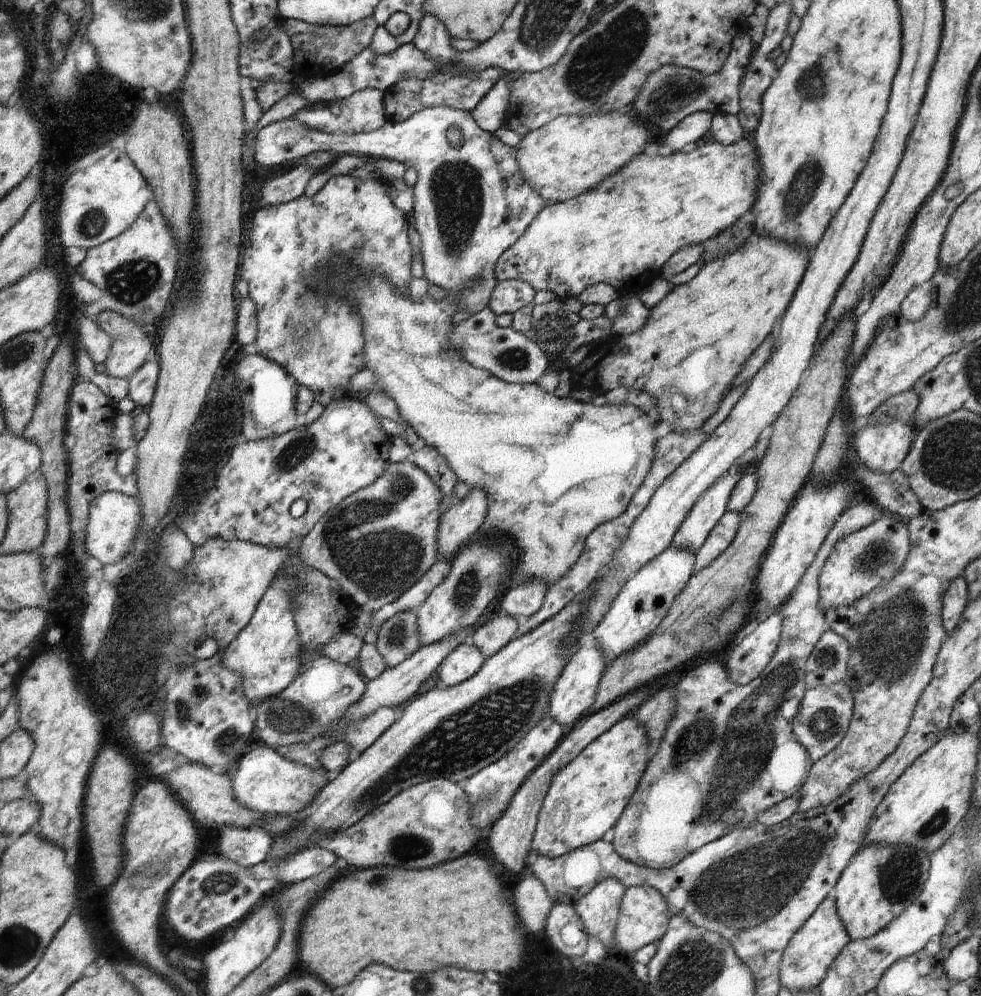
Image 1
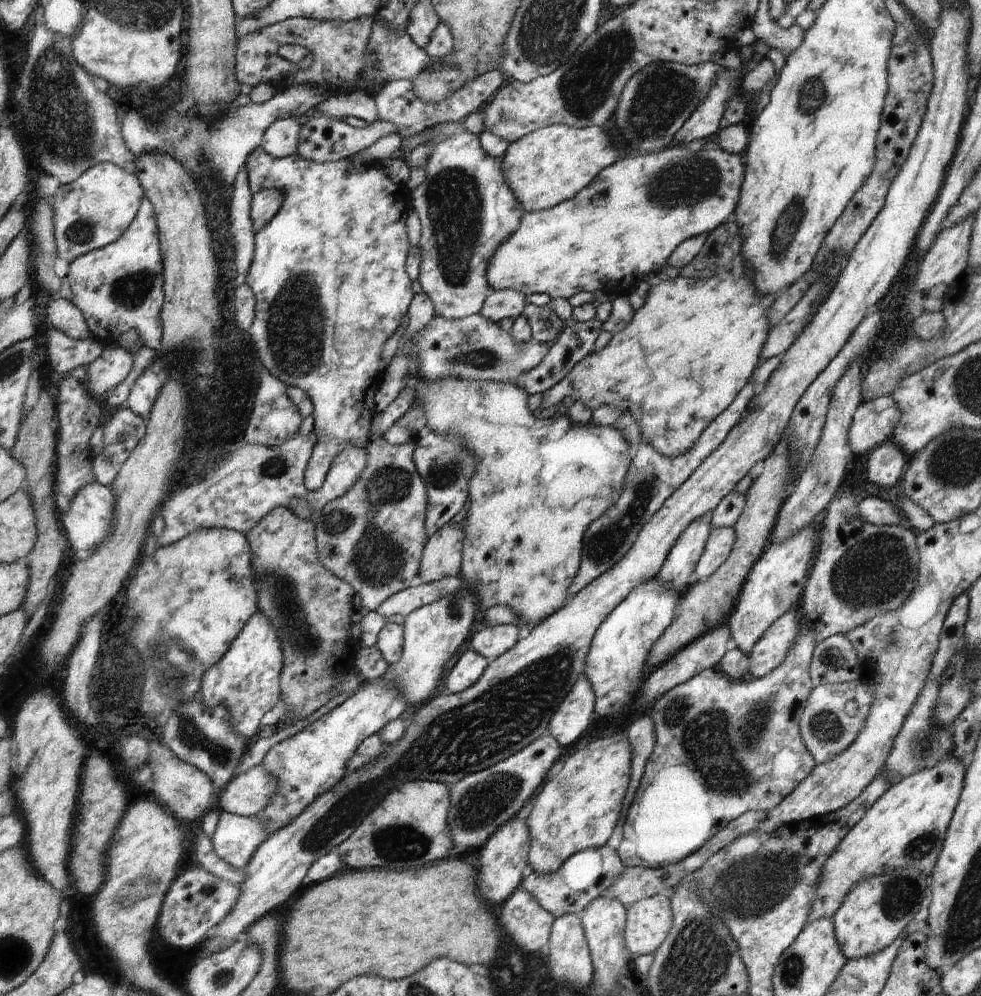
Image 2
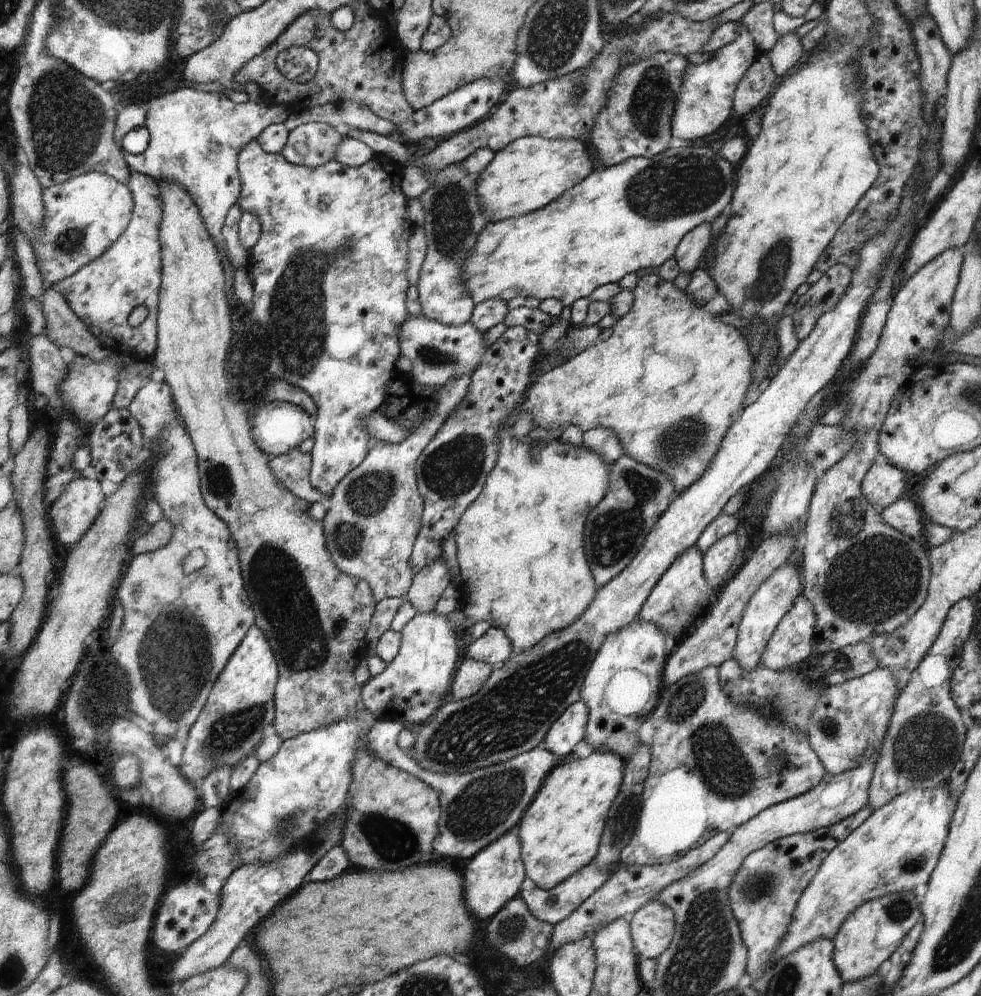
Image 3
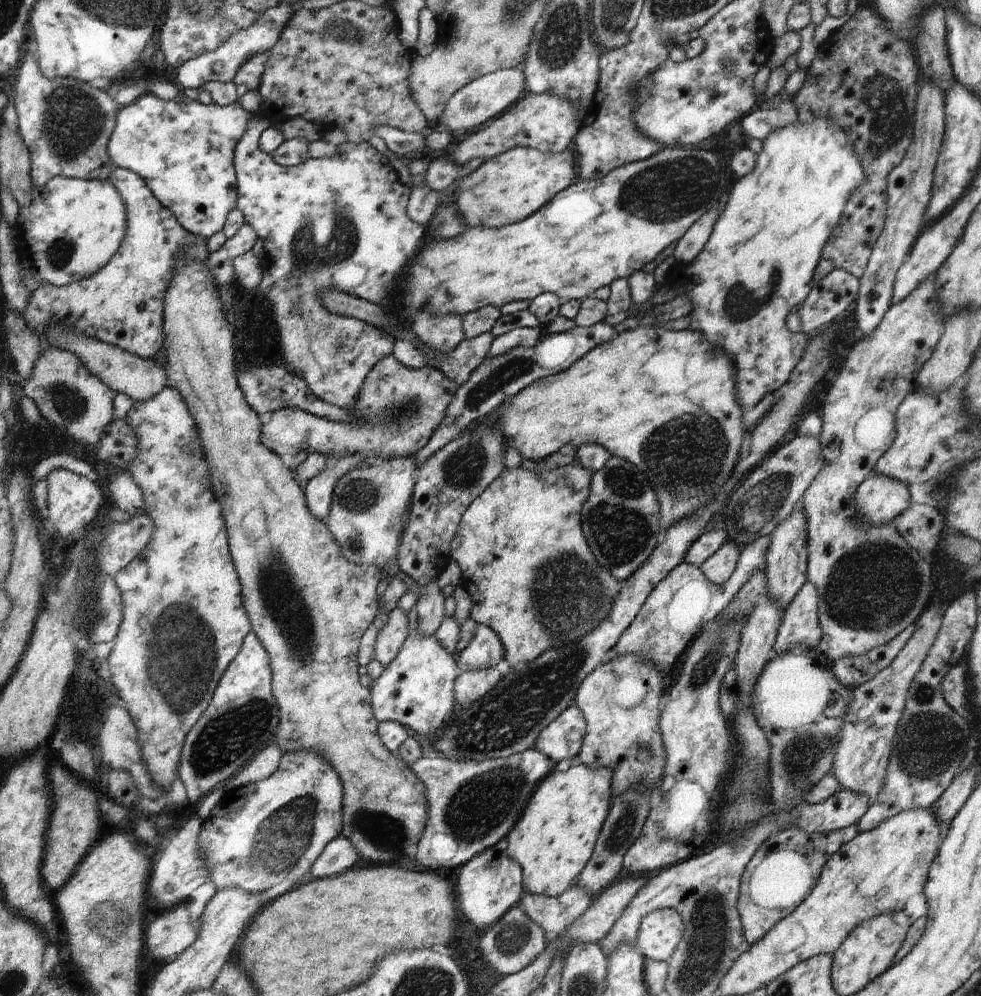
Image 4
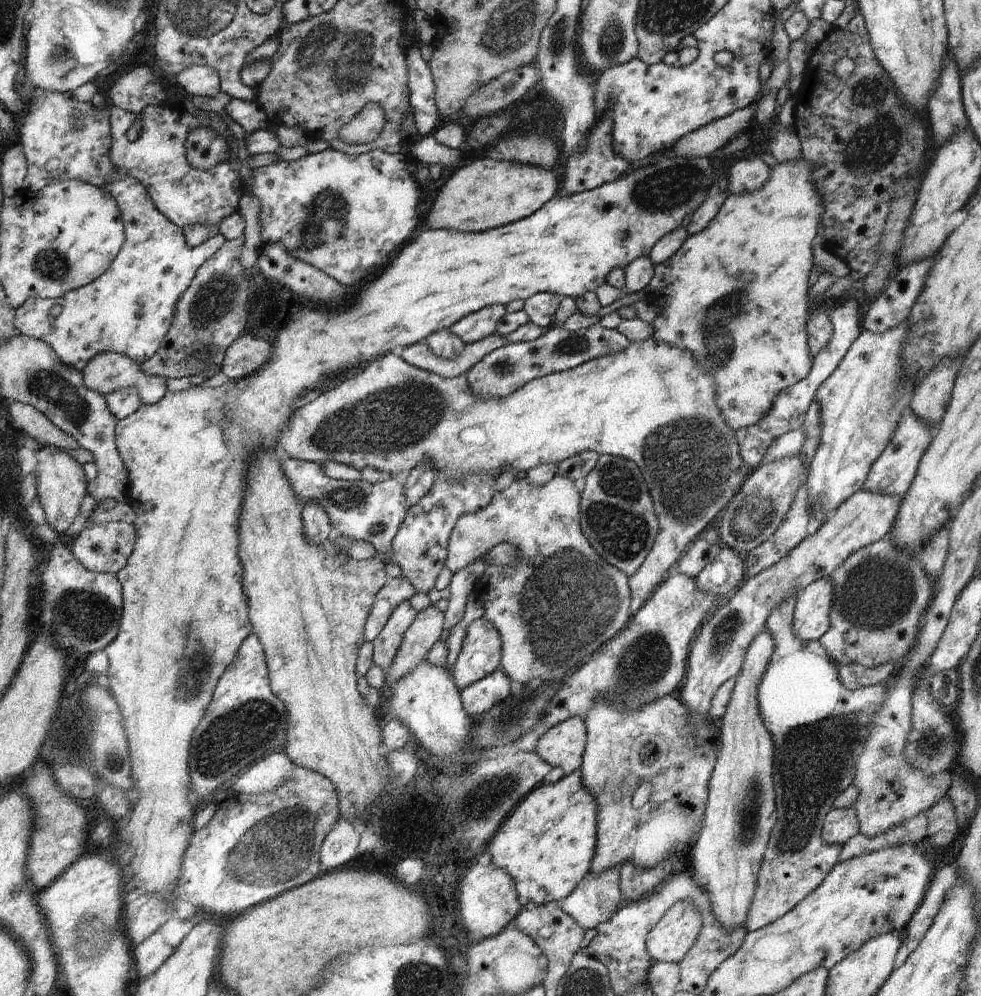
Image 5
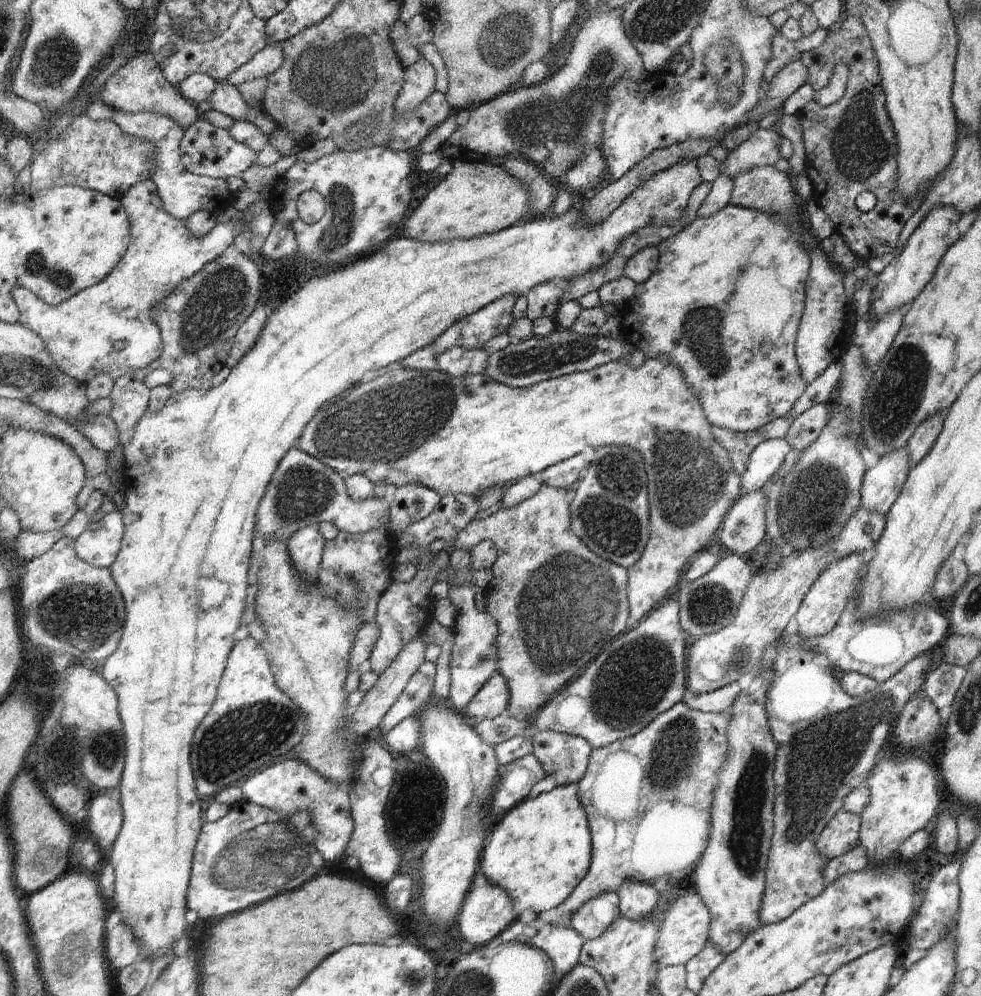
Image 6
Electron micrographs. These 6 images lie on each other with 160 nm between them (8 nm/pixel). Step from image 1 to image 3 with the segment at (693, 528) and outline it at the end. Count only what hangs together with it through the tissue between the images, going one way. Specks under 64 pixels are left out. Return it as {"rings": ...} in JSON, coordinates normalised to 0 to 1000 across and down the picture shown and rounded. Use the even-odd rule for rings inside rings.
{"rings":[[[704,548],[689,560],[669,585],[654,607],[649,621],[668,626],[680,639],[684,649],[697,643],[701,638],[701,631],[709,624],[709,620],[720,617],[722,612],[726,611],[726,600],[730,598],[731,587],[724,586],[717,574],[717,556],[708,548]]]}

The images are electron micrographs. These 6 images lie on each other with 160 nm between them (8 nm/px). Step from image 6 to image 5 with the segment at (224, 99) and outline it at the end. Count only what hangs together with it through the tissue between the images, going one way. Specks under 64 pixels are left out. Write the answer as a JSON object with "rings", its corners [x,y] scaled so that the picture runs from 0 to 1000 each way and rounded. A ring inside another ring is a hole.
{"rings":[[[236,97],[230,104],[228,112],[230,112],[232,119],[243,122],[251,135],[263,130],[271,130],[274,126],[272,114],[261,100],[248,101]]]}

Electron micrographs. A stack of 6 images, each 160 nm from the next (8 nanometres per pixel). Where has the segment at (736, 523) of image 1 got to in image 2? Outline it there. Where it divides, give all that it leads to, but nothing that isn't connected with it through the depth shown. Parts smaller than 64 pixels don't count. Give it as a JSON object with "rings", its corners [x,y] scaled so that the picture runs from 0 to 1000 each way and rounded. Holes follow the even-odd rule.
{"rings":[[[747,529],[726,531],[707,574],[701,578],[701,586],[707,587],[709,584],[722,582],[740,564],[749,543],[750,536]]]}

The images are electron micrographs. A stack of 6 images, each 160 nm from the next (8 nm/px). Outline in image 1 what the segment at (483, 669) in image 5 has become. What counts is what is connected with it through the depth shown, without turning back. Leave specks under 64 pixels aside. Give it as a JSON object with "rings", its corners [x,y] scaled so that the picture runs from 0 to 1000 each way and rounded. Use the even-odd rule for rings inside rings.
{"rings":[[[508,618],[489,629],[480,637],[478,646],[494,657],[502,659],[526,641],[528,626],[521,618]]]}

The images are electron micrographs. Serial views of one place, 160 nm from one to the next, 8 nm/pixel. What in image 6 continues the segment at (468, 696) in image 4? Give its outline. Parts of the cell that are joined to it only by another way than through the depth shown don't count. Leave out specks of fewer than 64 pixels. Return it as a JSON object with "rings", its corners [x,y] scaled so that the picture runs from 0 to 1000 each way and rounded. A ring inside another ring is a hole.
{"rings":[[[504,676],[473,713],[476,722],[503,722],[517,712],[520,694],[511,677]]]}

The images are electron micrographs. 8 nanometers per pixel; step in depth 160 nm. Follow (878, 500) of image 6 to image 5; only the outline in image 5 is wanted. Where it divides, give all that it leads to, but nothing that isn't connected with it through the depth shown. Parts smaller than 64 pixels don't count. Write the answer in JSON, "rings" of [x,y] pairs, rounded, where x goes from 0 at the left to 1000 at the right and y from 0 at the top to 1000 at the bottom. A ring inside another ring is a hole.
{"rings":[[[931,414],[926,419],[919,420],[911,431],[905,448],[897,455],[893,464],[889,465],[887,474],[880,486],[882,493],[889,493],[900,497],[920,498],[928,490],[930,481],[933,479],[942,453],[952,440],[952,429],[946,429]]]}

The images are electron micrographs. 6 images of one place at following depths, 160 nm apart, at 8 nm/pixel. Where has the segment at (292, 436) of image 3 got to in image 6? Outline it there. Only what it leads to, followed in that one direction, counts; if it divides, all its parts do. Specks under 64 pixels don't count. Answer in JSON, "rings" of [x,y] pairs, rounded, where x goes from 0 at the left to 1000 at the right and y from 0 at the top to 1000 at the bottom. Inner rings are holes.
{"rings":[[[659,360],[651,368],[644,368],[644,366],[634,362],[622,362],[600,372],[591,372],[564,381],[561,380],[538,390],[519,389],[506,384],[497,376],[476,376],[475,378],[464,379],[449,371],[425,372],[424,370],[415,370],[405,365],[381,378],[377,378],[372,383],[357,390],[357,392],[353,391],[349,396],[346,396],[324,411],[324,414],[308,433],[305,451],[323,460],[327,465],[340,472],[340,474],[351,478],[351,482],[361,477],[369,477],[381,488],[383,486],[402,486],[406,490],[416,486],[432,487],[434,490],[445,494],[450,499],[468,496],[486,499],[497,490],[506,488],[506,486],[521,486],[528,481],[546,477],[564,466],[587,458],[597,448],[606,451],[620,447],[644,449],[653,456],[659,468],[661,500],[663,500],[662,527],[664,532],[661,546],[656,549],[651,563],[645,569],[639,571],[641,620],[643,628],[646,628],[650,627],[665,611],[672,608],[676,602],[679,602],[690,592],[689,588],[695,580],[701,564],[709,555],[722,550],[730,542],[728,537],[730,532],[735,528],[740,515],[755,498],[755,478],[750,476],[743,454],[737,448],[734,448],[734,445],[726,436],[726,429],[727,427],[722,424],[718,416],[713,400],[709,400],[709,397],[706,397],[704,392],[701,392],[693,370],[683,363],[675,365],[671,360]]]}

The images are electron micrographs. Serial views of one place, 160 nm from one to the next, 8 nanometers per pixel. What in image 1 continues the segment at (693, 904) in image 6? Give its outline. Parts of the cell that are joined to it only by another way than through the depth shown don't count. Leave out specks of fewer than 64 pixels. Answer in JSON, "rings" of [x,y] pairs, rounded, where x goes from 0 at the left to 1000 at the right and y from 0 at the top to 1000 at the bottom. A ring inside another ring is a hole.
{"rings":[[[640,891],[633,904],[625,952],[629,958],[639,960],[659,949],[671,948],[681,934],[684,919],[678,902],[667,891]]]}

